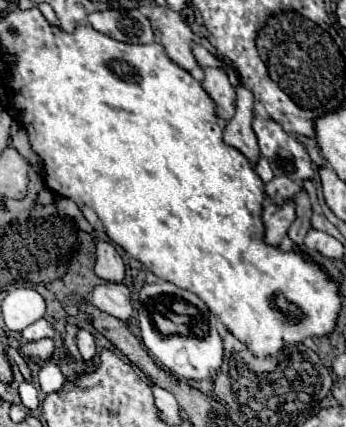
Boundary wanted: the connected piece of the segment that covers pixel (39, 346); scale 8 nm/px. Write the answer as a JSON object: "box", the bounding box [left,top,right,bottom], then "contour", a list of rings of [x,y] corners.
{"box":[22,338,54,358],"contour":[[[42,338],[38,342],[28,342],[22,352],[26,356],[36,356],[36,358],[48,358],[48,354],[54,350],[54,340],[52,338]]]}

